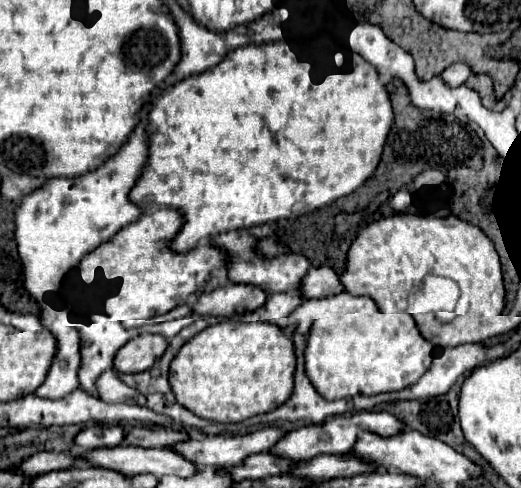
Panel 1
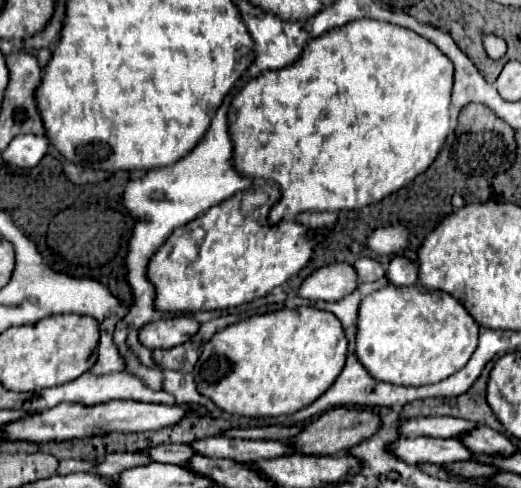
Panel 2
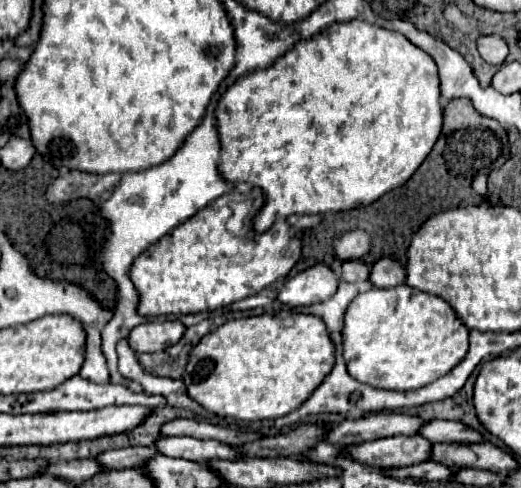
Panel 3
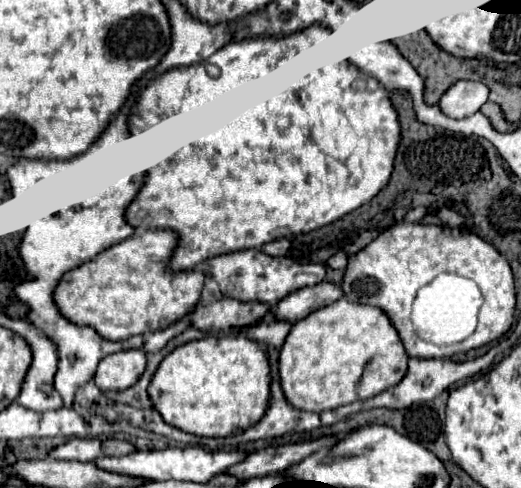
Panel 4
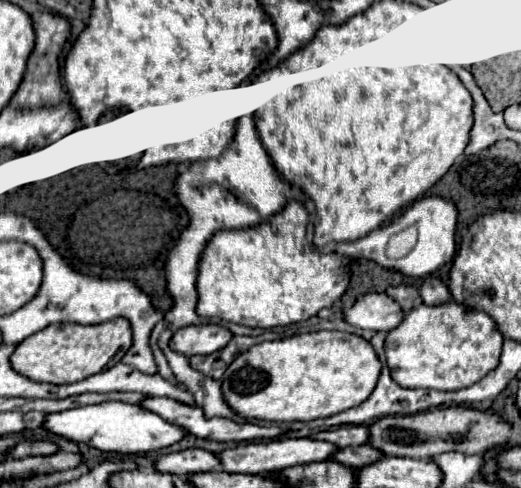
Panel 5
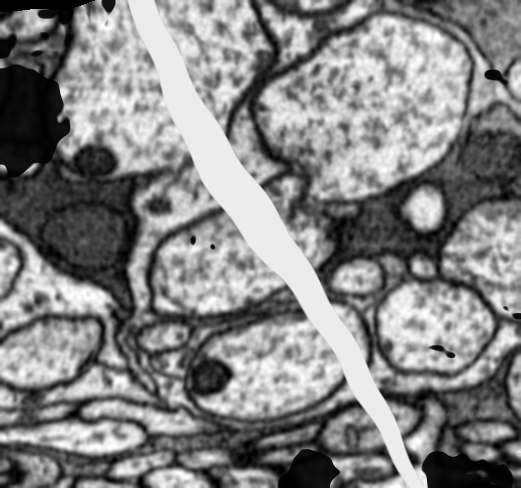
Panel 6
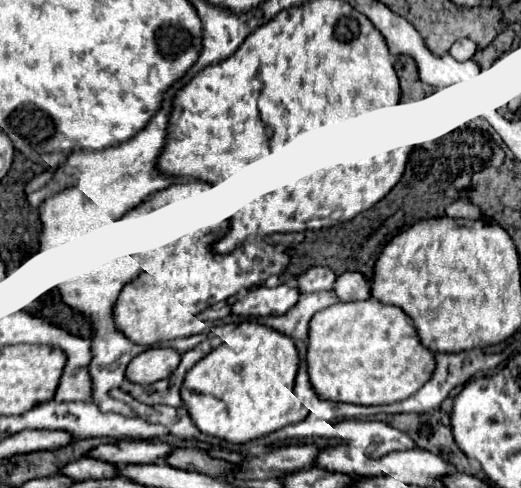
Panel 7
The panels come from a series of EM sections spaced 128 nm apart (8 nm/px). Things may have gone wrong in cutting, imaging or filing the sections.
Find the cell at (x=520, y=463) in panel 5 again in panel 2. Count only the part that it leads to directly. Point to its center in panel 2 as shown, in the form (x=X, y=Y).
(x=439, y=428)

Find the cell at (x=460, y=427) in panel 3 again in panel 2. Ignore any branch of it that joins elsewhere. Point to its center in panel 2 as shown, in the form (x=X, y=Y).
(x=484, y=441)

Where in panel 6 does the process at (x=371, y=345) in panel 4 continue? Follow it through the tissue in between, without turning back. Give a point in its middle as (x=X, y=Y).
(x=438, y=326)

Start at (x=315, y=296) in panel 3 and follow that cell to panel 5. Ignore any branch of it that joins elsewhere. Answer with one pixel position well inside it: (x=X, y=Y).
(x=376, y=313)

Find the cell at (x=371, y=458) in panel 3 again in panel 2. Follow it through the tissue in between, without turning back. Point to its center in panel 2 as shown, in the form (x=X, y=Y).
(x=414, y=450)

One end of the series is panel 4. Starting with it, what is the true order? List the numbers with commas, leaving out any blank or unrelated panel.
4, 1, 7, 3, 2, 6, 5

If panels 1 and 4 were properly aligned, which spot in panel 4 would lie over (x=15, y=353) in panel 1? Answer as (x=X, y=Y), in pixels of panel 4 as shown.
(x=4, y=359)

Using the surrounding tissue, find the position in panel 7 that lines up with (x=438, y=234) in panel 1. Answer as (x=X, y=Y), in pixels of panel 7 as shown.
(x=450, y=239)

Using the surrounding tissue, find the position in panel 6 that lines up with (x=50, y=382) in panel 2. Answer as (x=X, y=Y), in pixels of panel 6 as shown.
(x=43, y=386)

